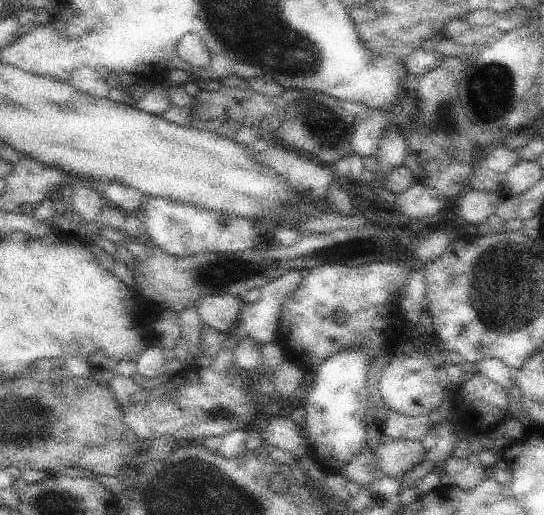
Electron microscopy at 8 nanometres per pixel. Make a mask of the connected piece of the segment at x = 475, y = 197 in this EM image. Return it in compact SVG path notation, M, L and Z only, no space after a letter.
M465 191L463 197L459 197L459 211L465 223L481 225L483 221L491 219L495 215L497 205L503 201L501 193L487 193L487 191Z

